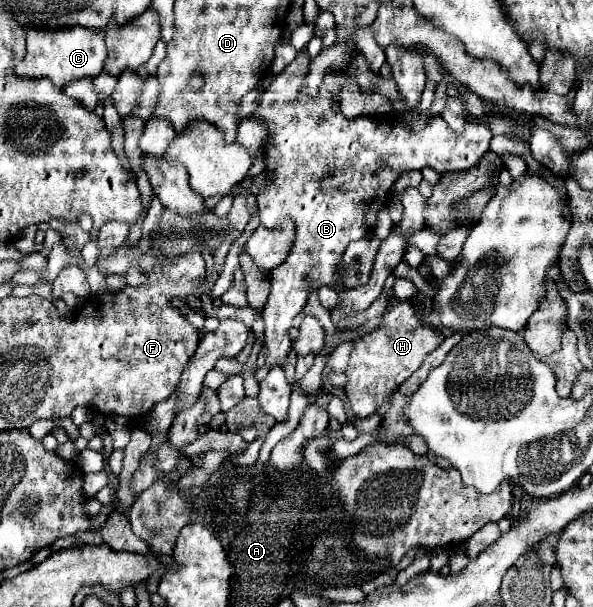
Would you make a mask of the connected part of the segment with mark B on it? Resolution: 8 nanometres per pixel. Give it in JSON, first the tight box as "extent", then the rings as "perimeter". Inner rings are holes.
{"extent":[252,49,492,367],"perimeter":[[[306,49],[298,51],[296,59],[284,69],[284,73],[274,76],[269,88],[260,95],[258,109],[252,113],[254,119],[260,119],[268,127],[266,141],[266,181],[268,185],[258,193],[258,213],[260,222],[267,228],[271,224],[271,212],[286,212],[288,217],[296,221],[296,239],[288,259],[270,271],[272,291],[268,303],[262,311],[266,323],[266,367],[282,367],[286,355],[290,353],[290,337],[288,329],[292,327],[292,319],[304,309],[308,295],[318,291],[320,287],[336,287],[342,285],[342,255],[350,241],[362,239],[370,235],[374,225],[374,213],[378,213],[380,203],[392,191],[394,181],[404,171],[422,171],[430,167],[438,173],[452,173],[472,169],[480,157],[490,149],[492,133],[484,123],[466,123],[464,131],[456,135],[442,117],[430,117],[426,127],[418,133],[406,131],[400,119],[378,119],[378,117],[358,117],[354,121],[346,121],[340,111],[336,111],[338,103],[330,97],[311,96],[302,93],[304,77],[310,69],[310,55]]]}

